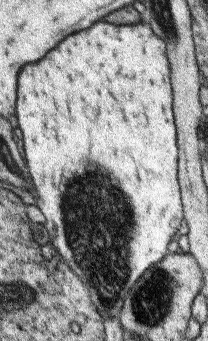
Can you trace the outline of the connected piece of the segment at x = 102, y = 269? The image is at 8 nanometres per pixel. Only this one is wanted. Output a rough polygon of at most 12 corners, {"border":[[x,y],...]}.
{"border":[[166,42],[20,71],[54,249],[118,318],[182,225]]}

